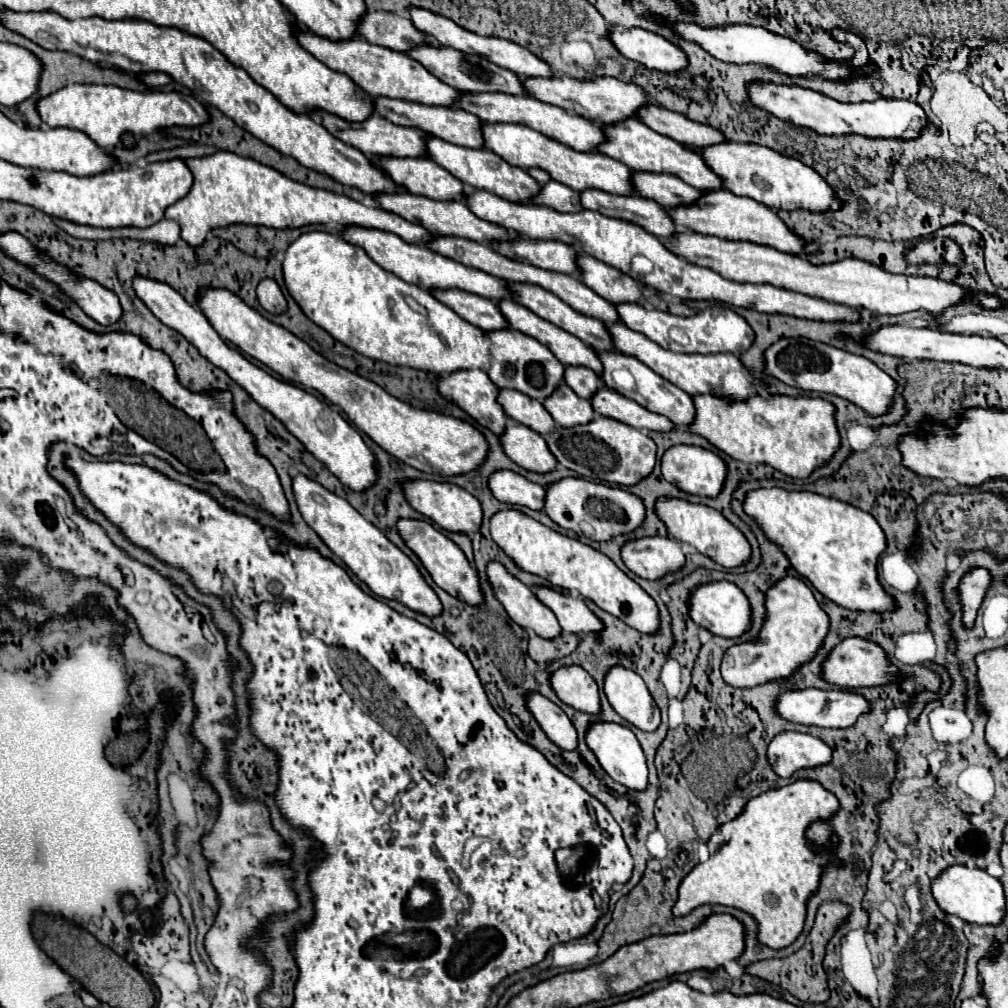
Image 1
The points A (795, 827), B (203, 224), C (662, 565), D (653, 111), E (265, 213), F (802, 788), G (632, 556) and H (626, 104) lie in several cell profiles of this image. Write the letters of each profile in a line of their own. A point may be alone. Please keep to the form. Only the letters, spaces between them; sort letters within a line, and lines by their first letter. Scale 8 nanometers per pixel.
A F
B E
C G
D
H

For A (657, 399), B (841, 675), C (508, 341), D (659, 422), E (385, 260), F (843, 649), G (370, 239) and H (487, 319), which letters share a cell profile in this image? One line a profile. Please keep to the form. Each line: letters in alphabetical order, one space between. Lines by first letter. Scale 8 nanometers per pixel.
A
B F
C
D
E G
H

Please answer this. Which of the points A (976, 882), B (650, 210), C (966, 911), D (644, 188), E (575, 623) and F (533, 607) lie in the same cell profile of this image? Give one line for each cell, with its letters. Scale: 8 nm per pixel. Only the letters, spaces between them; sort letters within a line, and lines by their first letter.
A C
B
D
E
F

